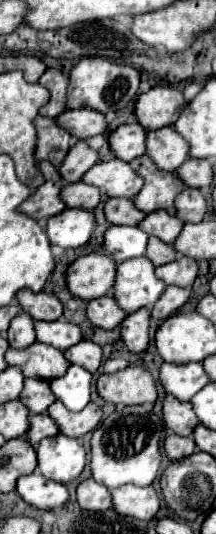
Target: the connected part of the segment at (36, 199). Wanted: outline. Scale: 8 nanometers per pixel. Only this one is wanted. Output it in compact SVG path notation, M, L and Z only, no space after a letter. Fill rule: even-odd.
M38 162L38 170L44 174L44 184L34 194L30 194L18 206L18 210L36 222L44 222L44 220L60 214L66 206L58 196L62 190L62 178L60 178L58 170L46 162Z

